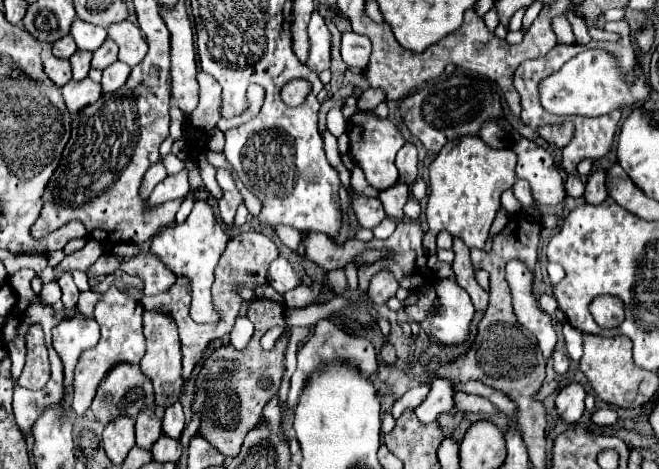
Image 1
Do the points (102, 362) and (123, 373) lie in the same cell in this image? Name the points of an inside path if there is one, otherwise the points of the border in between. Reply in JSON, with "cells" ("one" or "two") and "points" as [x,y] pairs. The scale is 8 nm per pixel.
{"cells":"two","points":[[90,409],[99,383],[115,365],[119,363],[140,364]]}

